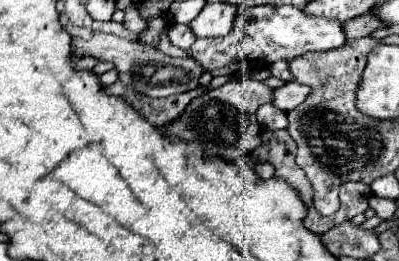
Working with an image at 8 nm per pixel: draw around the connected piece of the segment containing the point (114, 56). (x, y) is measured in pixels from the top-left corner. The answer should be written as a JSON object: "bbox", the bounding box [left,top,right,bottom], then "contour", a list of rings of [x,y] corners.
{"bbox":[72,32,204,98],"contour":[[[94,32],[92,40],[72,38],[72,48],[74,48],[76,56],[92,54],[100,62],[114,62],[116,70],[120,74],[120,82],[132,84],[138,92],[144,92],[150,98],[166,98],[172,94],[194,90],[194,88],[198,88],[198,80],[204,72],[204,68],[190,56],[188,58],[172,58],[168,54],[162,54],[158,48],[154,48],[150,44],[132,42],[132,40],[104,34],[104,32]]]}

